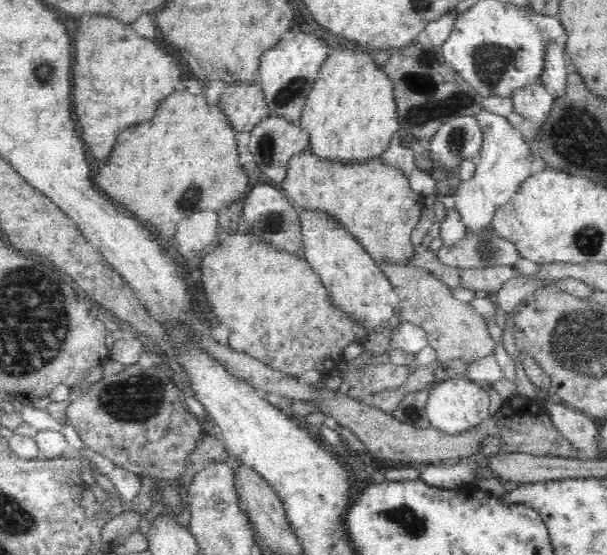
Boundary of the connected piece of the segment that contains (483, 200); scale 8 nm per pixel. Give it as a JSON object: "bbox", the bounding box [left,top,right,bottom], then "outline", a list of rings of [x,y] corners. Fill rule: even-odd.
{"bbox":[453,109,537,233],"outline":[[[481,109],[476,119],[483,131],[483,142],[476,159],[475,173],[471,179],[461,181],[453,197],[454,208],[461,214],[468,233],[487,229],[492,225],[491,221],[497,207],[509,201],[521,187],[522,181],[537,171],[536,148],[527,144],[521,131],[513,127],[507,121],[507,117]]]}

